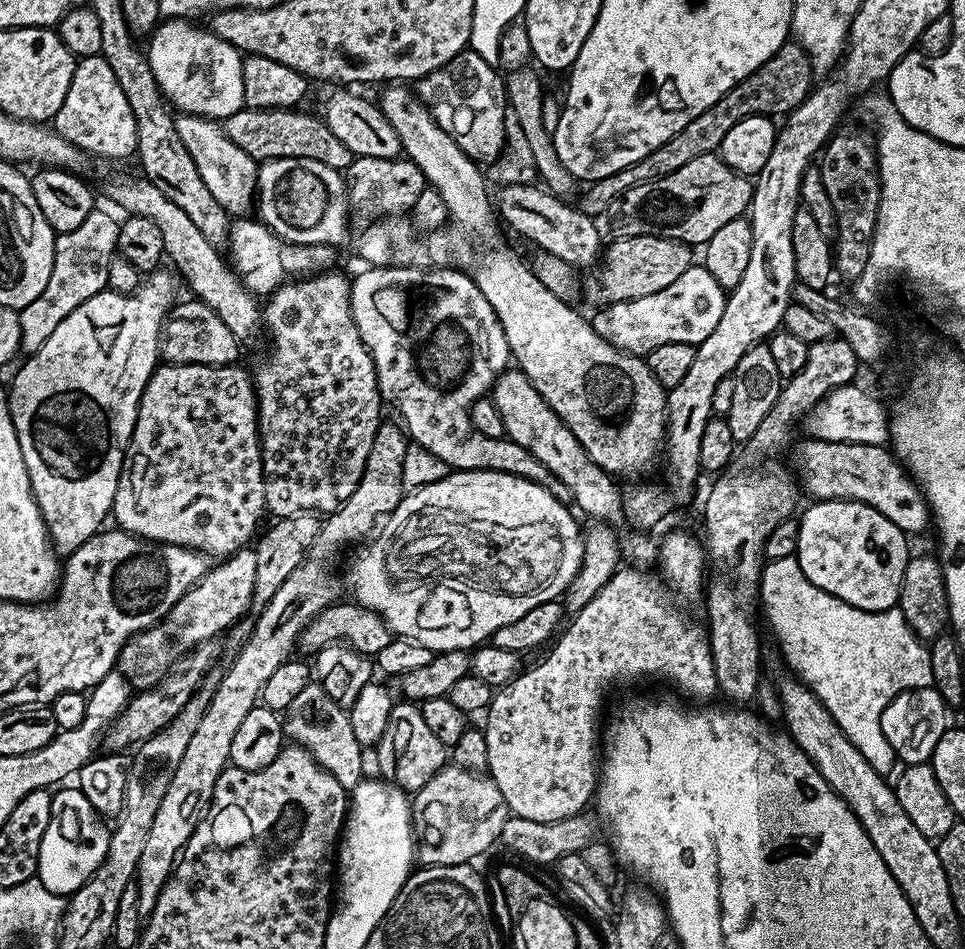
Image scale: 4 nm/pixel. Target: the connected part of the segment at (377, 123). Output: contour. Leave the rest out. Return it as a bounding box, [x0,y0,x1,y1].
[318,83,403,159]

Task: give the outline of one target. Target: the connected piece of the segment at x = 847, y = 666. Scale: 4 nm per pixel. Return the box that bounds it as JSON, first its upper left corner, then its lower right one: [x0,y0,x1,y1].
[760,556,932,777]

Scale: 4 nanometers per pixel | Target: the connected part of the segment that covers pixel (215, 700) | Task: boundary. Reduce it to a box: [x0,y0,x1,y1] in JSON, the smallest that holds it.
[134,422,410,910]

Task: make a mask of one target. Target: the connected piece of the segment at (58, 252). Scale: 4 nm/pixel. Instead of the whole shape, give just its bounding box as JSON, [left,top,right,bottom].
[19,210,118,354]

